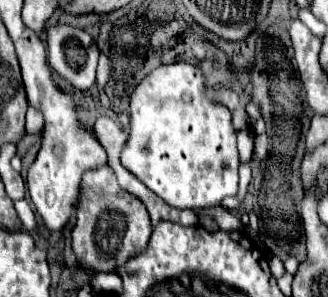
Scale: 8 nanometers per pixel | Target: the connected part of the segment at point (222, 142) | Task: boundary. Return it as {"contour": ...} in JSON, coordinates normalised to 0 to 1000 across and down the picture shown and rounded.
{"contour":[[[534,209],[473,229],[405,303],[393,377],[393,471],[369,512],[375,559],[387,559],[387,572],[399,572],[509,687],[546,704],[643,700],[668,694],[680,667],[723,653],[729,519],[723,444],[704,418],[704,377],[631,323],[619,256],[595,222]]]}

